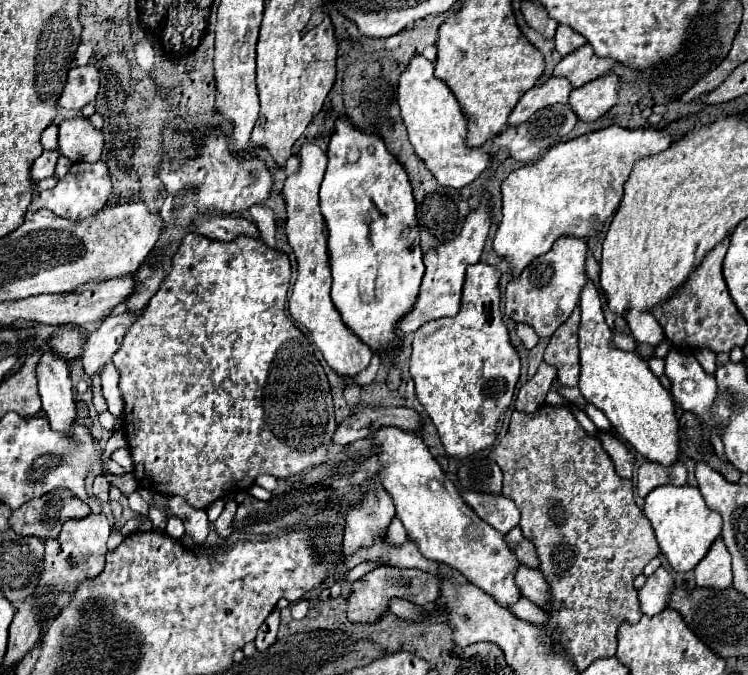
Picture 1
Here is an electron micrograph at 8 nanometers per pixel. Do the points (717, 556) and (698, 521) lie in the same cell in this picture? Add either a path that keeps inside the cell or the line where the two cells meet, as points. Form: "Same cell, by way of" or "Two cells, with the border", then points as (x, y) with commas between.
Two cells, with the border (694, 571), (695, 566), (699, 564), (709, 551), (711, 544), (720, 537)

